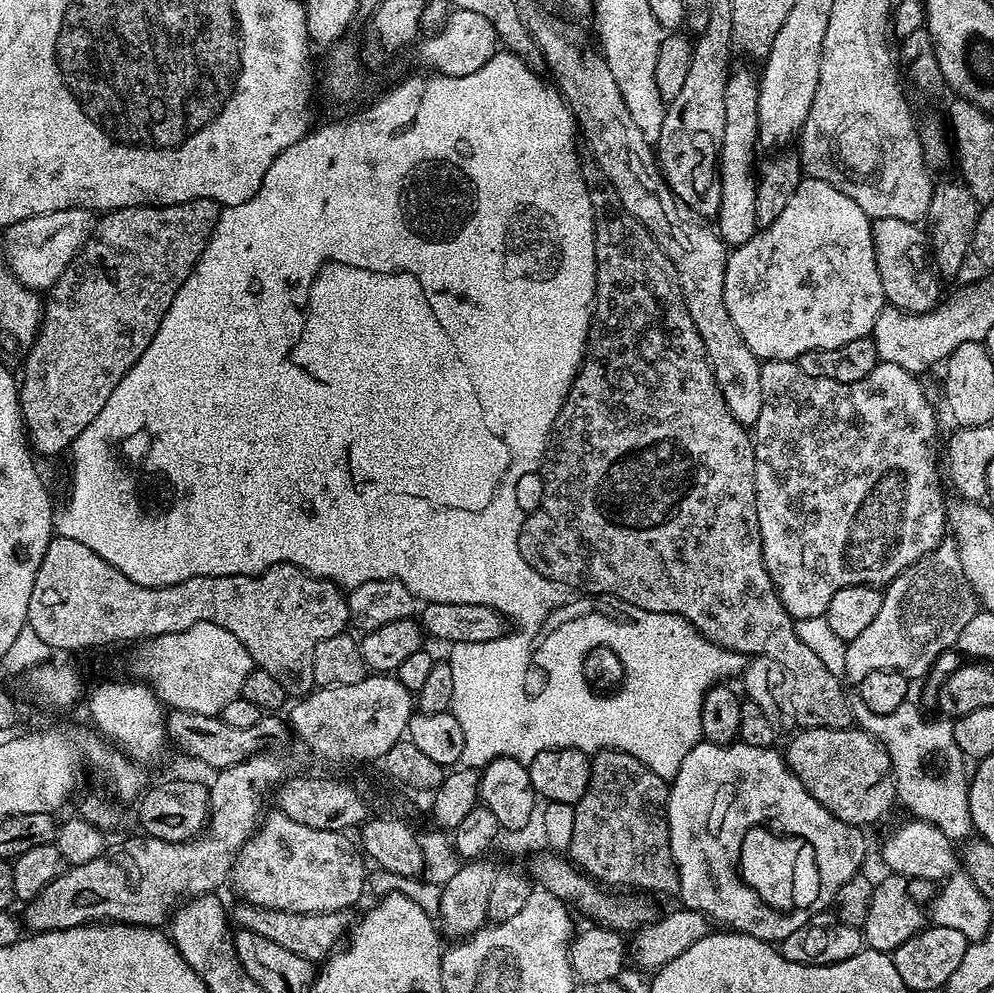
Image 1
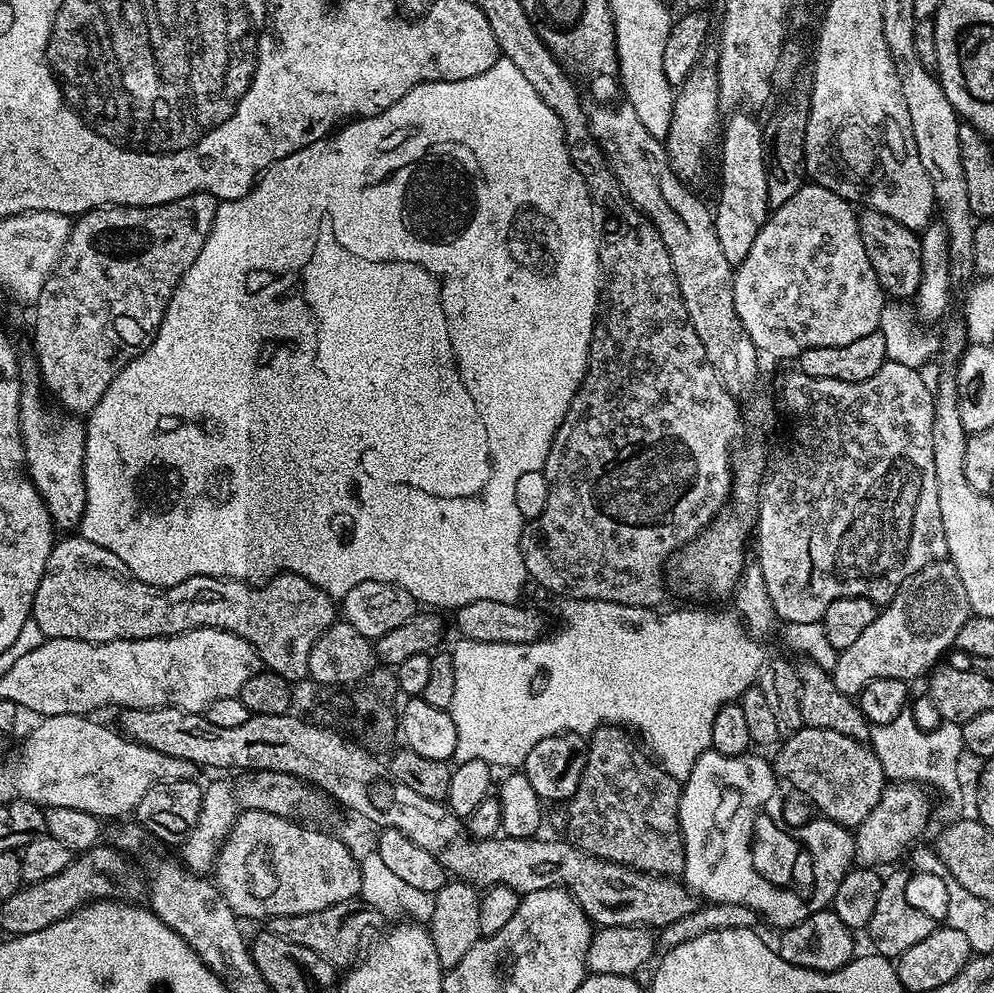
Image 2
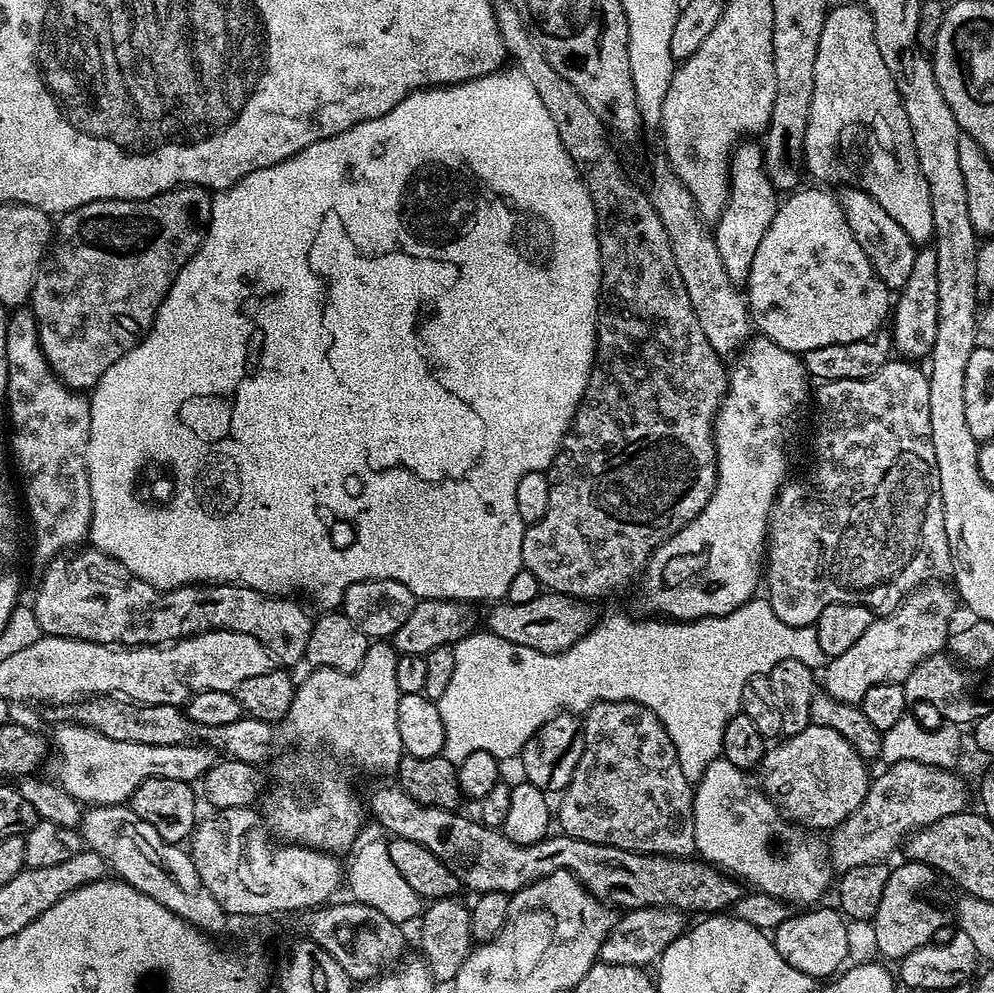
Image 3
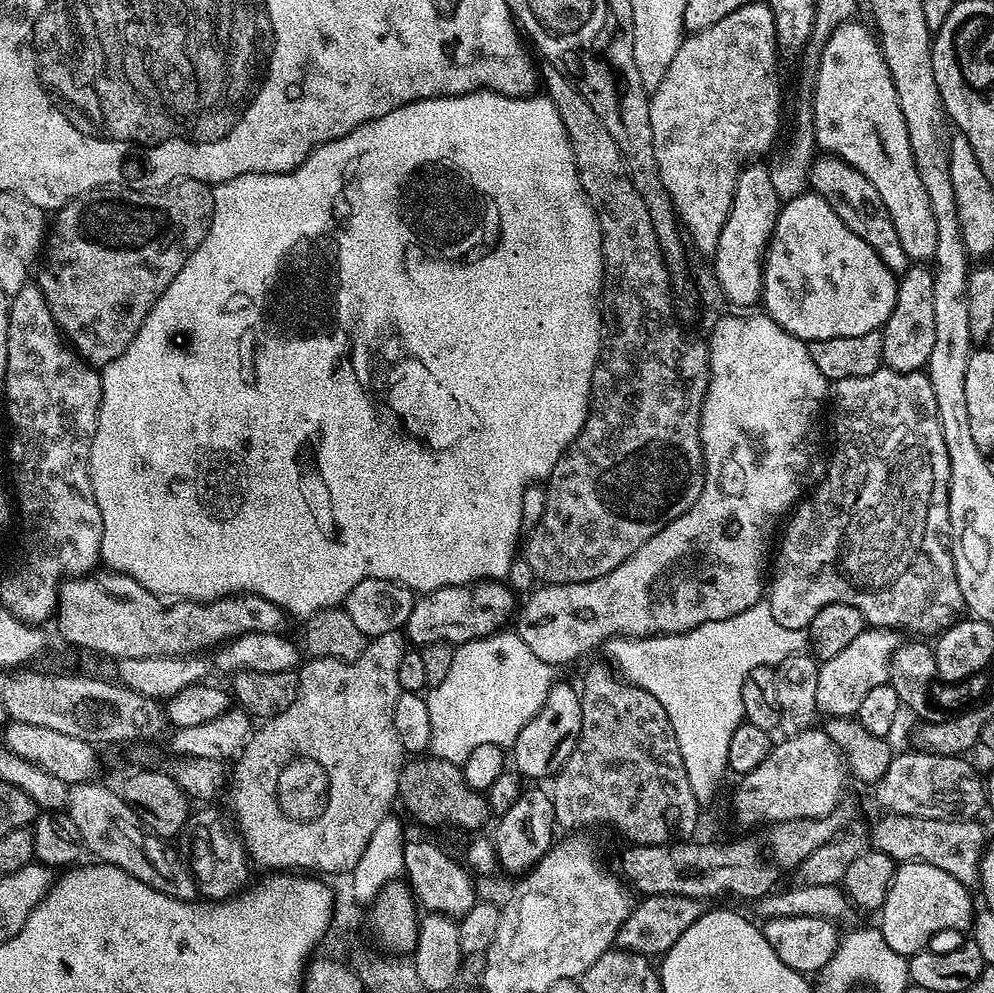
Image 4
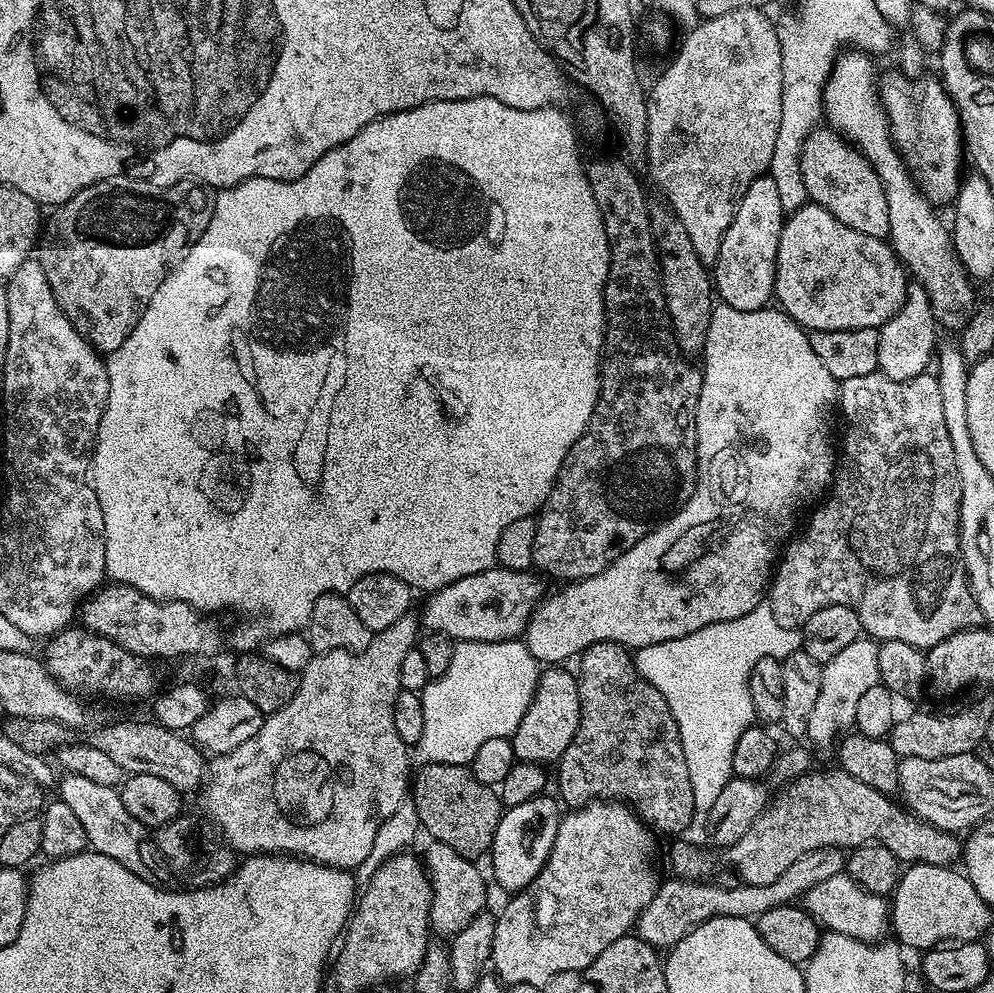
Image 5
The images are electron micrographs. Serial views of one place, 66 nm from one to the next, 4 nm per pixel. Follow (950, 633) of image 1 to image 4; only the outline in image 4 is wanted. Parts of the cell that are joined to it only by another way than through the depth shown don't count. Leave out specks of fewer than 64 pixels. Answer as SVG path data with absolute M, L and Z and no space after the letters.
M865 627L862 634L858 634L858 638L854 638L854 642L850 642L850 646L844 647L834 658L823 661L818 670L818 702L817 709L825 717L830 716L850 716L855 717L862 698L866 698L866 694L870 694L870 690L874 690L874 686L882 686L891 674L892 656L896 649L902 644L901 633L890 628L874 628Z

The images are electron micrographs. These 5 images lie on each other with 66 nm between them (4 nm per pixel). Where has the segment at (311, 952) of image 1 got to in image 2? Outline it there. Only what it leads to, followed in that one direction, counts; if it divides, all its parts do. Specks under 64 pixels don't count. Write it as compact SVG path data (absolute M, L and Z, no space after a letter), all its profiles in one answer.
M353 898L346 902L338 902L334 906L326 906L326 910L314 910L314 914L275 916L273 920L267 921L266 928L267 931L281 936L283 940L289 940L298 946L306 946L306 950L314 950L314 954L321 956L326 963L344 970L357 963L361 955L360 935L367 928L378 927L380 922L382 922L380 913L360 898Z

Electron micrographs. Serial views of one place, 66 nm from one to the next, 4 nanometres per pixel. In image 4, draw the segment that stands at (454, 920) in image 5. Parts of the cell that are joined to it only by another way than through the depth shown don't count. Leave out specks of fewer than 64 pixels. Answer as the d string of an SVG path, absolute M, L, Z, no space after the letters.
M409 839L405 843L403 875L411 887L417 905L425 913L443 912L445 916L459 918L475 906L478 899L475 884L477 881L473 873L457 857L456 860L428 840Z

